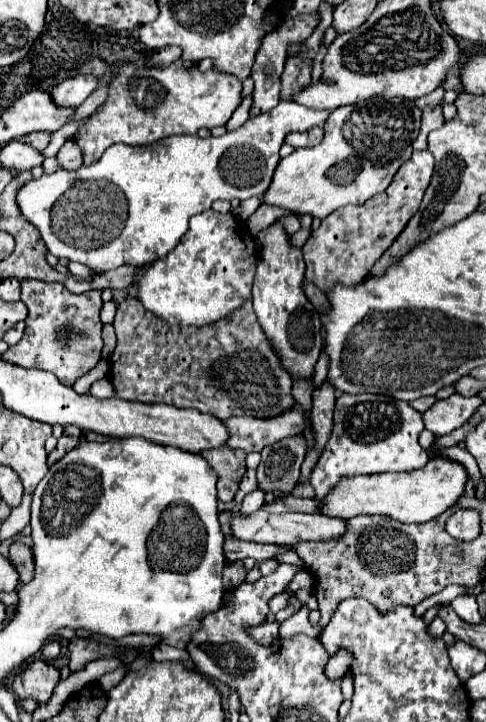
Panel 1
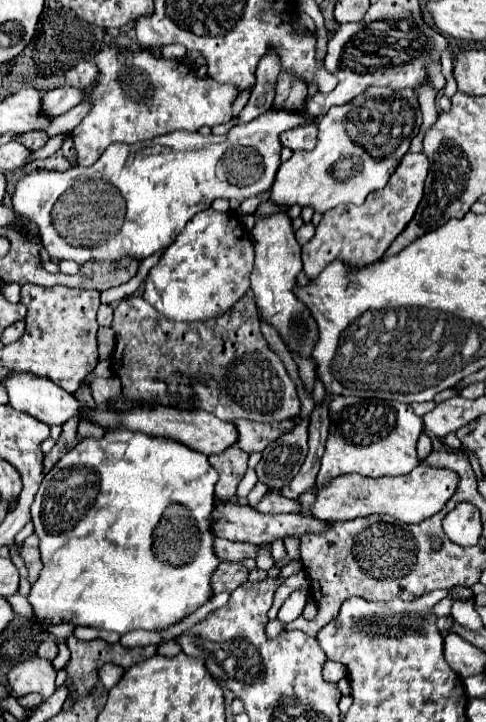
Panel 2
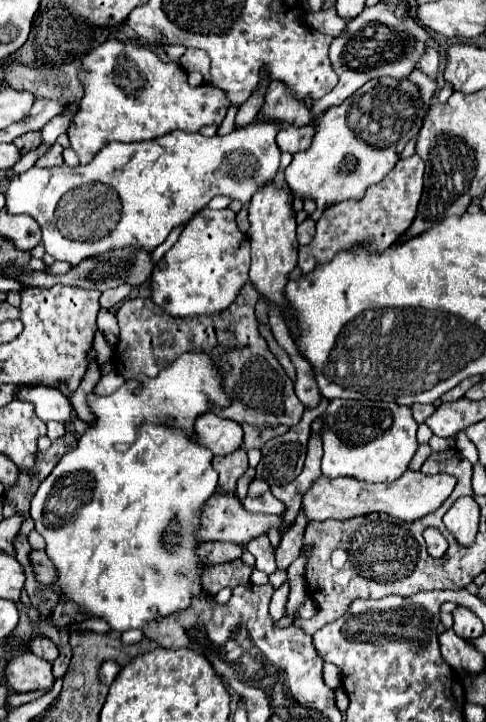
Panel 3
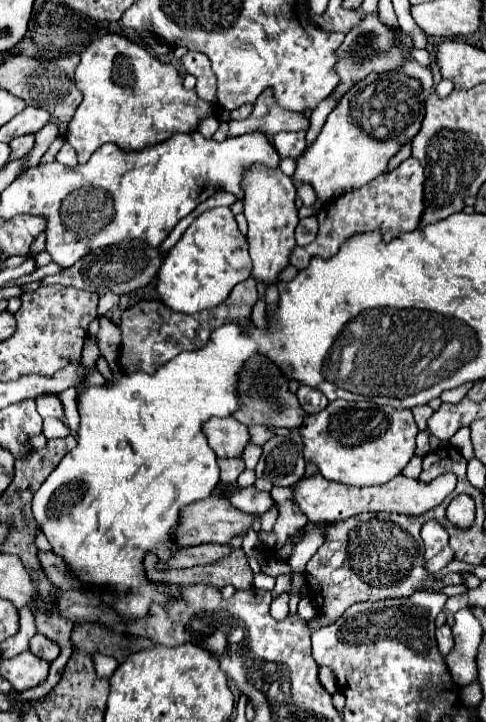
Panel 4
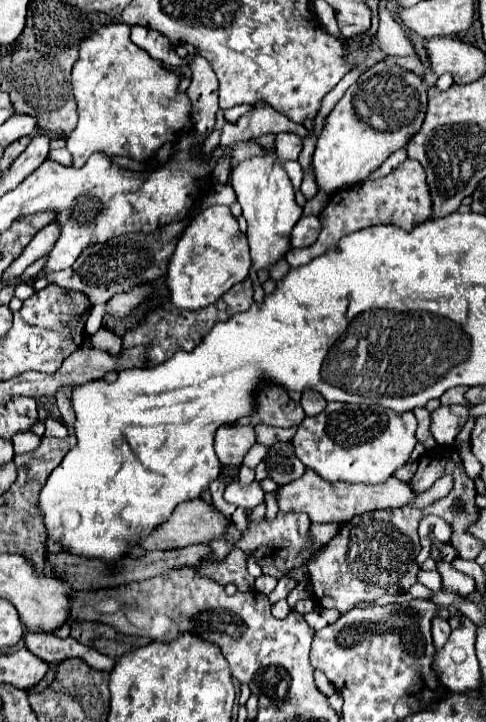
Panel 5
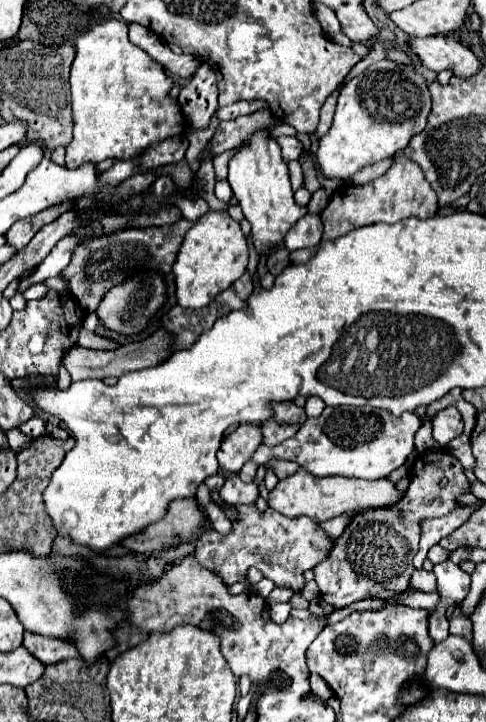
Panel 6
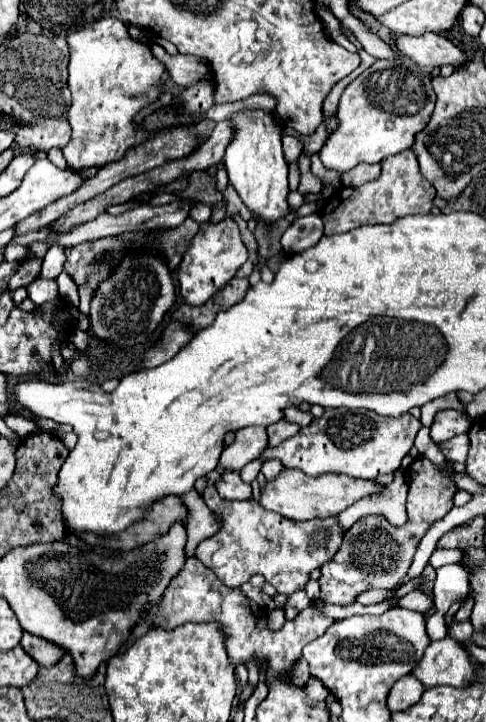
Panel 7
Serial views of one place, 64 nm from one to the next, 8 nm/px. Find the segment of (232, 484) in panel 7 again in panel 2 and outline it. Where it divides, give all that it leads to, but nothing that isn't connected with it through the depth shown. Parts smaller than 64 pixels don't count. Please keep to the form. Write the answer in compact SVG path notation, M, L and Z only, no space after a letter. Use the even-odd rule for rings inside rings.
M268 492L256 506L252 506L258 512L270 512L270 514L280 514L280 512L298 512L300 504L294 500L288 500L276 492Z

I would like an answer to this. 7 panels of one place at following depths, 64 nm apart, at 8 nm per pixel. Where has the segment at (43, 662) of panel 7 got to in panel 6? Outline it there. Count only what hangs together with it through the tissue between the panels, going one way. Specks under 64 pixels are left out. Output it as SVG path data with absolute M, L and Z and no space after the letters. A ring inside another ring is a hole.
M24 632L24 648L46 666L56 664L64 658L80 658L72 642L48 638L48 636L38 636L32 632Z

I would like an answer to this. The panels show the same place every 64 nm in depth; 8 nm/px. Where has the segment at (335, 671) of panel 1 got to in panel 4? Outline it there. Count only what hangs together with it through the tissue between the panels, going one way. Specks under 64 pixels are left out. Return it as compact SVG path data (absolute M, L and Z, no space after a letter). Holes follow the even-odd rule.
M322 666L320 670L318 670L318 680L320 680L320 684L330 692L330 694L334 694L334 692L338 692L338 686L336 686L336 678L332 678L334 674L332 674L332 670L328 670L326 666Z

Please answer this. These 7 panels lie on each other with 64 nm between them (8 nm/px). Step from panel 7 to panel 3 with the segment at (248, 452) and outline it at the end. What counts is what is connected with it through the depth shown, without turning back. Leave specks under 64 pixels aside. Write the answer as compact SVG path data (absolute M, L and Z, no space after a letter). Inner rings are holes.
M208 412L196 418L196 438L216 456L226 456L242 446L244 430L240 424Z

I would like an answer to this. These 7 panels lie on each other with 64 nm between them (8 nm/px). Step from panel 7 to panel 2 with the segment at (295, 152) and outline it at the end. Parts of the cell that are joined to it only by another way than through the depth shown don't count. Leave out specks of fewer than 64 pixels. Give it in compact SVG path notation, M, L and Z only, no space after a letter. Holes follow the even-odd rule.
M312 122L312 124L302 124L302 128L292 128L280 134L280 142L284 148L290 150L312 150L316 146L316 136L318 136L318 126Z

